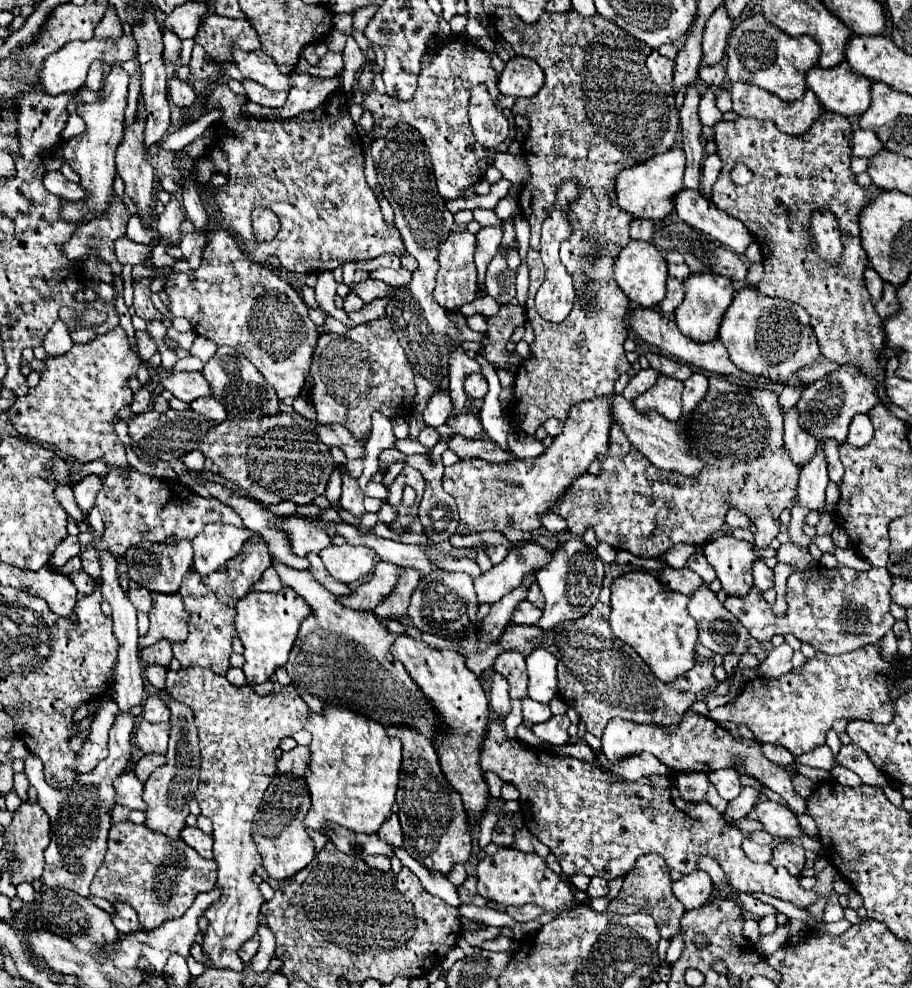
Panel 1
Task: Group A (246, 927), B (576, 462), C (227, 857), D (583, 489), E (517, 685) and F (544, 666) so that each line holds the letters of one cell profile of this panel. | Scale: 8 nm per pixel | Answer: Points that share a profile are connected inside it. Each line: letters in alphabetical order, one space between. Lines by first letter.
A C
B
D
E
F

